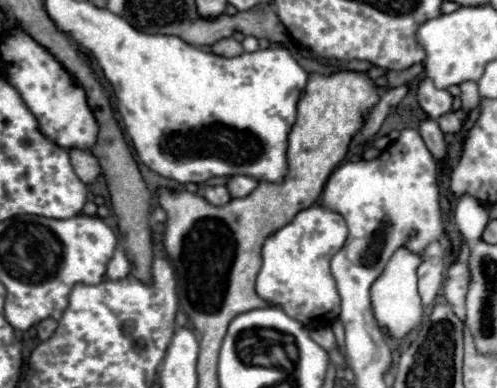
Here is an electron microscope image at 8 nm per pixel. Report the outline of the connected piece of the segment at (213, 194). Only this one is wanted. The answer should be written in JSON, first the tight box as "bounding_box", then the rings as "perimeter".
{"bounding_box":[203,186,231,204],"perimeter":[[[207,186],[203,196],[211,202],[211,204],[227,204],[231,200],[231,196],[227,196],[227,188],[225,186]]]}

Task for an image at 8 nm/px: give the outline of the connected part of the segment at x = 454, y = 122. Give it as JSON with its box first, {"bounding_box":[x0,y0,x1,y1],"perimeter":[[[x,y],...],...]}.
{"bounding_box":[439,108,465,134],"perimeter":[[[459,108],[459,110],[453,110],[453,112],[447,112],[439,118],[439,126],[443,132],[451,132],[451,134],[457,134],[463,126],[463,120],[465,120],[465,110]]]}

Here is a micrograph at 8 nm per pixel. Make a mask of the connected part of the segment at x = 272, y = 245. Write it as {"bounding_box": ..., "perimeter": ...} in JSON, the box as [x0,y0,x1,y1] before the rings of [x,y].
{"bounding_box":[257,204,347,328],"perimeter":[[[313,204],[295,214],[295,218],[275,230],[261,248],[261,270],[257,274],[257,294],[273,306],[279,306],[287,316],[299,320],[307,328],[331,326],[341,312],[335,278],[329,270],[331,256],[341,250],[347,240],[347,224],[339,212]]]}

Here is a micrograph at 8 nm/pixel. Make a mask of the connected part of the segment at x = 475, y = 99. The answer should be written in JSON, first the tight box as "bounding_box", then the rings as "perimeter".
{"bounding_box":[461,80,481,112],"perimeter":[[[467,80],[461,84],[461,102],[463,102],[463,108],[469,112],[473,110],[481,100],[481,94],[479,94],[479,86],[477,82],[473,80]]]}

